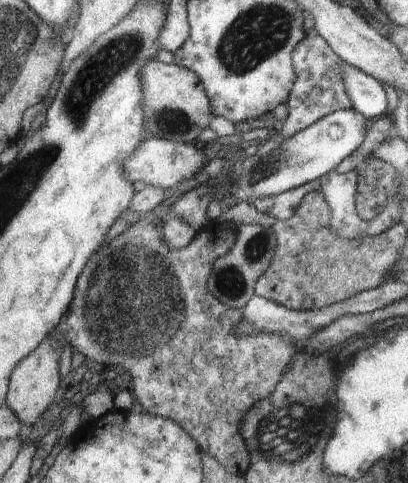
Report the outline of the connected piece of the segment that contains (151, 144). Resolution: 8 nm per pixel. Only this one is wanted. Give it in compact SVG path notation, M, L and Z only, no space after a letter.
M158 137L148 138L130 157L123 161L123 173L132 182L141 180L147 185L162 187L178 186L182 180L195 178L206 164L202 146L198 143L179 143Z

